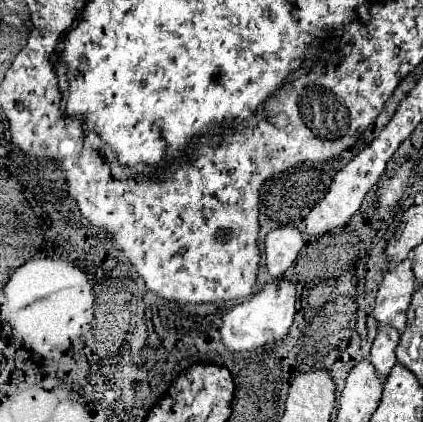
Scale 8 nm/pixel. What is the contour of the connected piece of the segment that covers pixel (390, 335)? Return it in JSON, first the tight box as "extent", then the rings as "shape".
{"extent":[370,326,400,382],"shape":[[[380,326],[378,328],[378,336],[376,336],[376,340],[372,344],[372,350],[370,350],[370,362],[374,364],[382,382],[386,380],[386,376],[390,374],[390,370],[396,364],[398,340],[400,340],[400,334],[394,332],[394,328],[390,328],[390,326]]]}

